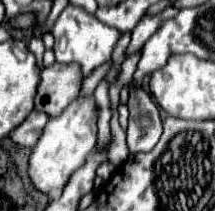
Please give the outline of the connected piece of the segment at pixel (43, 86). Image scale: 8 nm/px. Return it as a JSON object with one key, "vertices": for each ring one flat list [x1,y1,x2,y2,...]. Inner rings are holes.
{"vertices":[[52,64,44,68,40,74,34,108,50,118,58,116,72,100,76,100,82,84,80,78,78,64]]}

